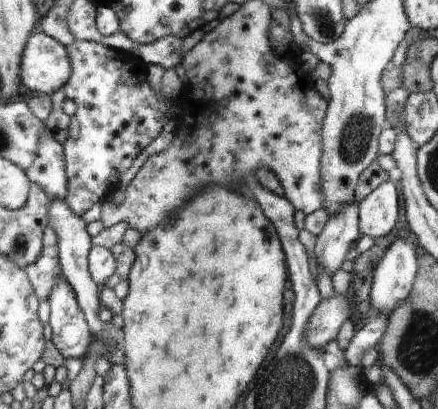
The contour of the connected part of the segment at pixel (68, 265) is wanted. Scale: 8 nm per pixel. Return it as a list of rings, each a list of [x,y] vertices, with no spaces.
[[[51,199],[51,205],[47,209],[47,221],[57,235],[58,259],[62,275],[65,275],[67,281],[74,287],[75,294],[78,295],[78,305],[82,307],[91,333],[95,333],[97,336],[103,332],[103,329],[106,329],[106,323],[103,323],[99,317],[99,313],[103,309],[101,287],[94,281],[94,277],[90,273],[89,256],[93,239],[90,237],[88,225],[85,225],[85,221],[63,199]]]

